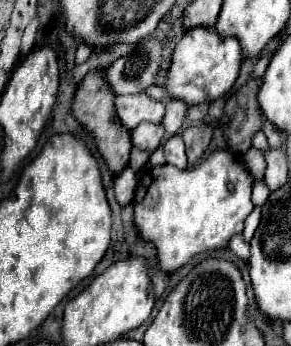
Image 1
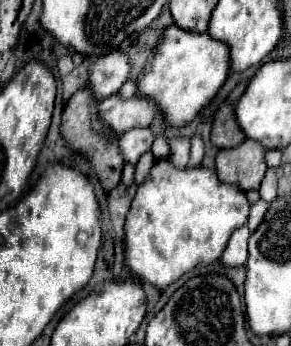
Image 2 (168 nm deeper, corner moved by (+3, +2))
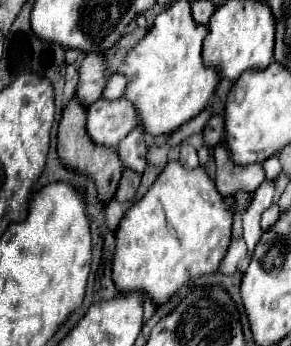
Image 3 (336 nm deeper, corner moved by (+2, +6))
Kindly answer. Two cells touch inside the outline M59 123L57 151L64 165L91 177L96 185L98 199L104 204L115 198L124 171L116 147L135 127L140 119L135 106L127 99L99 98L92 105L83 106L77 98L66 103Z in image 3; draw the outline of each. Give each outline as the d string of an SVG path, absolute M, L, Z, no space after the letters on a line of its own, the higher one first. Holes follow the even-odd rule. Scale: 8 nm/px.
M101 96L86 111L86 129L91 140L113 150L132 129L140 126L135 106L124 98L110 100Z
M77 98L71 99L69 103L66 103L63 117L61 117L58 126L57 151L64 165L93 179L96 185L98 199L106 204L115 198L122 172L124 171L124 165L116 150L105 145L98 145L91 140L91 136L89 136L86 129L86 108Z

